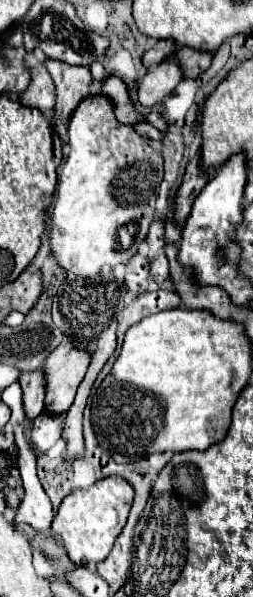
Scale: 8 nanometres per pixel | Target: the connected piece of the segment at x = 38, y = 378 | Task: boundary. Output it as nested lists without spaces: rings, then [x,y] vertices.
[[[35,369],[35,371],[23,373],[19,377],[19,383],[23,387],[25,415],[29,419],[35,419],[43,411],[43,401],[45,401],[45,371],[43,369]]]

